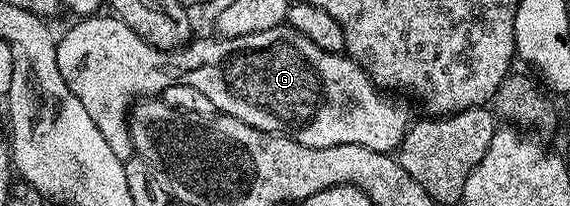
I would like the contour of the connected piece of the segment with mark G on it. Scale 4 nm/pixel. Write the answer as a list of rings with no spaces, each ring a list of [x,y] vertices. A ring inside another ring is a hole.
[[[115,16],[101,17],[82,17],[80,20],[74,21],[77,23],[65,35],[62,36],[61,34],[56,39],[58,66],[68,88],[79,98],[83,107],[87,108],[88,115],[91,116],[91,119],[95,122],[95,127],[99,128],[104,139],[107,140],[108,147],[115,152],[115,155],[123,163],[127,159],[134,157],[133,141],[129,135],[129,111],[133,109],[138,100],[149,100],[154,96],[160,96],[164,90],[171,88],[171,84],[191,84],[191,88],[199,88],[199,92],[203,92],[203,96],[207,96],[207,100],[211,100],[216,113],[226,114],[235,120],[243,120],[243,124],[251,124],[251,128],[259,128],[268,134],[283,134],[286,138],[294,138],[299,144],[307,144],[311,148],[327,148],[335,144],[363,144],[363,148],[371,148],[375,152],[383,152],[384,154],[393,154],[400,147],[403,136],[411,125],[408,108],[403,103],[396,102],[393,99],[396,97],[386,96],[378,87],[374,86],[373,81],[369,79],[369,73],[354,58],[349,57],[344,52],[339,54],[323,52],[323,48],[319,48],[319,44],[307,40],[307,36],[303,36],[301,32],[295,32],[295,28],[291,28],[288,24],[267,28],[267,32],[251,32],[251,36],[235,36],[234,38],[220,36],[200,38],[200,36],[197,36],[190,41],[188,46],[180,46],[177,50],[160,50],[151,44],[147,44],[147,40],[135,36],[135,32],[131,32],[131,28],[127,28],[127,24],[123,24],[123,20],[119,20]]]

